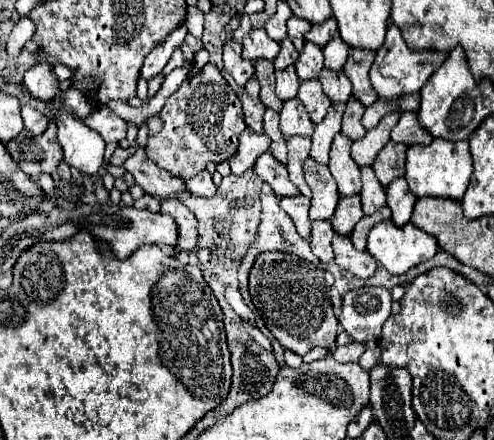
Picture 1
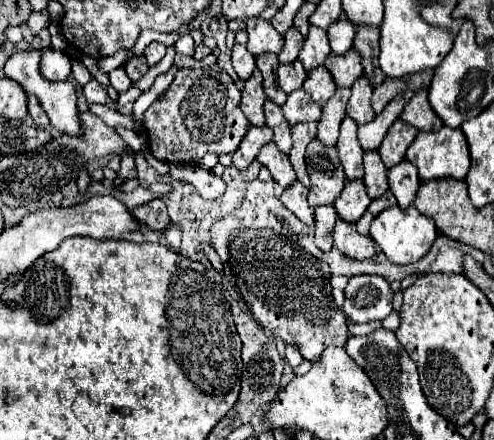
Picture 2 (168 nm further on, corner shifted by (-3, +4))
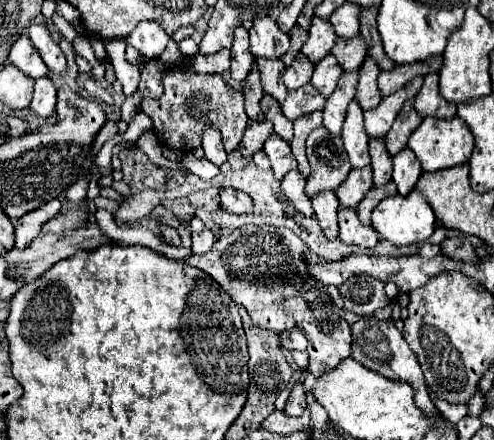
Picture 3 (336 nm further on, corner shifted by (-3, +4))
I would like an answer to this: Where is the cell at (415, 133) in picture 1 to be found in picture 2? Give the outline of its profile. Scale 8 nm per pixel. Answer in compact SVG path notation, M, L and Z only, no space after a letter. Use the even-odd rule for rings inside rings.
M422 89L422 91L416 91L416 95L410 99L408 107L402 111L400 115L406 123L414 125L416 129L420 131L438 131L444 123L438 115L432 113L432 107L428 103L428 91Z

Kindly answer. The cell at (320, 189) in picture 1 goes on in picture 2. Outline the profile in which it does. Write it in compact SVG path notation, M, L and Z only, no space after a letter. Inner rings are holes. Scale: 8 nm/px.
M314 139L306 147L306 165L312 181L308 193L310 207L332 205L344 189L346 179L336 147L326 147L324 143L318 143L318 139Z

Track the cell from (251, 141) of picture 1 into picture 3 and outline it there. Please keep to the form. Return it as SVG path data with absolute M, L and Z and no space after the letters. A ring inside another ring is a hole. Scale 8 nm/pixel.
M262 121L262 123L250 123L246 127L246 133L244 133L244 139L240 141L238 145L238 151L244 155L244 157L252 157L256 151L262 149L264 141L268 139L268 135L272 133L272 125L268 121Z

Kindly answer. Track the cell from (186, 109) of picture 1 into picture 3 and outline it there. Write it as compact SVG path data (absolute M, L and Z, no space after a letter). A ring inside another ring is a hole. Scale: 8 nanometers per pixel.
M170 67L164 77L164 95L160 99L142 99L140 111L152 119L152 131L160 145L176 151L194 151L202 147L202 135L208 127L216 127L222 135L222 145L230 153L238 147L246 131L246 113L242 93L232 89L222 75L190 73L180 67Z

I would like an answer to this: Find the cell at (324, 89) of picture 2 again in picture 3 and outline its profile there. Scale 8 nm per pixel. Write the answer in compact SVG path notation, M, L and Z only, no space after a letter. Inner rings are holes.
M326 55L326 57L324 57L322 61L318 61L316 67L314 67L312 85L318 87L318 93L320 93L324 99L328 99L328 97L334 93L340 75L342 75L342 69L338 67L336 59L334 59L332 55Z

